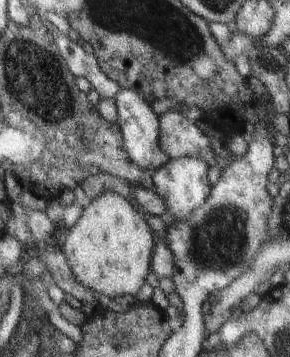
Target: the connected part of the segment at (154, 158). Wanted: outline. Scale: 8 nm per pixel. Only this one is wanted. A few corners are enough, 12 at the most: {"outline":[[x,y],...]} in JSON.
{"outline":[[139,92],[115,98],[123,148],[139,168],[168,158],[159,148],[160,122]]}

